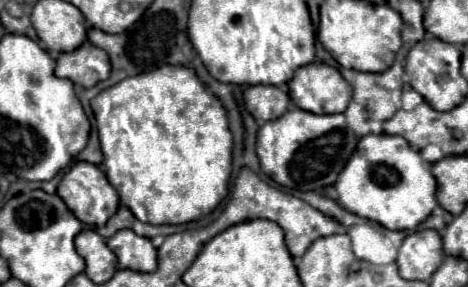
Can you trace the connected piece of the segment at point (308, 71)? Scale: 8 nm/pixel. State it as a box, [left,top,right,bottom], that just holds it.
[289,63,353,113]

